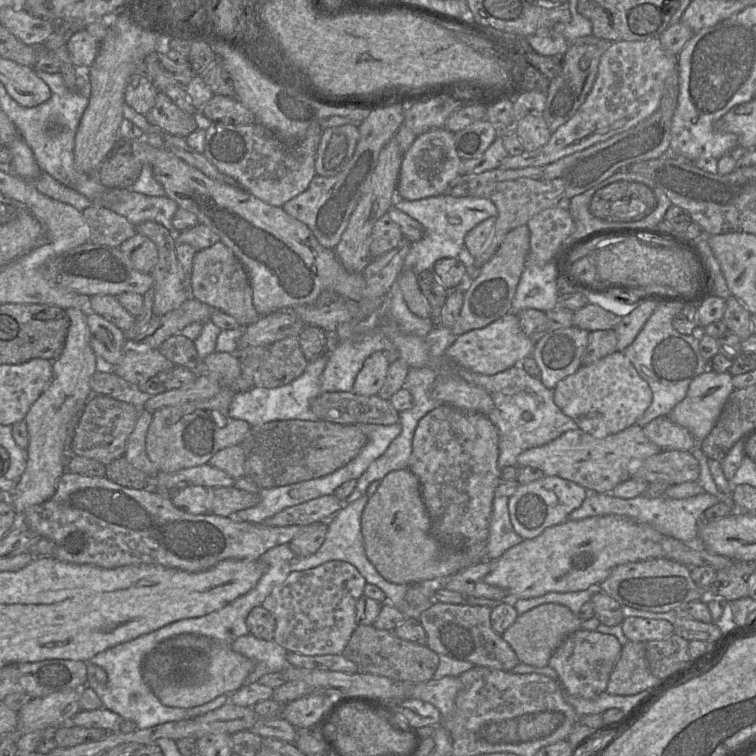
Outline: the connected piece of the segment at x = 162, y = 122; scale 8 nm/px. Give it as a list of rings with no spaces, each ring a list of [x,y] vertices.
[[[163,92],[155,98],[154,106],[145,115],[146,120],[166,133],[186,138],[198,129],[197,115],[182,111]]]

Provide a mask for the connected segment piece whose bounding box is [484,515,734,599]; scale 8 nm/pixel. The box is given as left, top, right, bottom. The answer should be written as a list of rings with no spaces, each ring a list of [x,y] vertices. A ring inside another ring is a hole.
[[[608,515],[589,517],[579,521],[565,520],[545,529],[533,539],[523,539],[498,559],[492,560],[492,569],[484,581],[505,589],[514,599],[525,599],[549,592],[576,592],[599,586],[616,566],[650,559],[668,559],[687,567],[708,566],[716,571],[734,564],[731,559],[714,554],[708,549],[693,549],[680,540],[661,534],[650,525],[637,524],[620,516]]]

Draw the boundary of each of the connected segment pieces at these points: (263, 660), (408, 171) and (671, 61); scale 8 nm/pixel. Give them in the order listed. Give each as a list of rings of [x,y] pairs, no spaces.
[[[248,633],[235,639],[231,643],[231,649],[254,663],[254,669],[244,684],[257,683],[262,676],[282,672],[290,666],[286,658],[288,651],[273,639],[262,640]]]
[[[439,128],[417,136],[403,154],[396,199],[413,201],[445,194],[450,183],[459,176],[461,161],[455,148],[454,133]]]
[[[659,38],[612,43],[604,50],[592,89],[574,116],[552,133],[544,146],[518,156],[507,156],[498,168],[507,170],[552,164],[633,128],[656,111],[665,82],[677,70],[677,65],[678,55],[666,53]]]

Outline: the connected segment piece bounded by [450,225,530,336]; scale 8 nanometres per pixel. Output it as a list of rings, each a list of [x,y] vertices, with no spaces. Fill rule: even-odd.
[[[528,226],[516,227],[506,235],[493,257],[479,269],[479,276],[472,280],[464,292],[460,315],[450,328],[455,335],[483,328],[510,312],[517,285],[526,266],[529,240]]]

